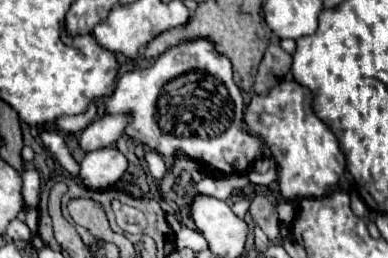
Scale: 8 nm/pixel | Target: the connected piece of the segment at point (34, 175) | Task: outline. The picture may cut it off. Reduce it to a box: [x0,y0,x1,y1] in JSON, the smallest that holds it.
[23,169,39,205]

